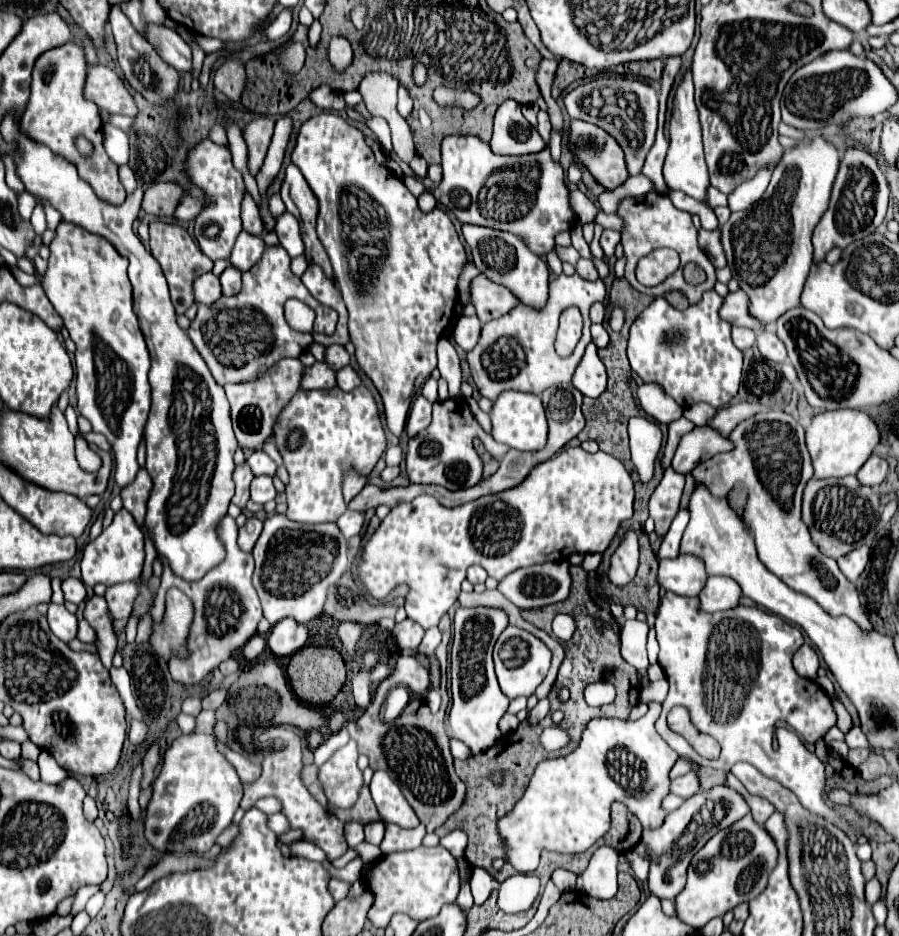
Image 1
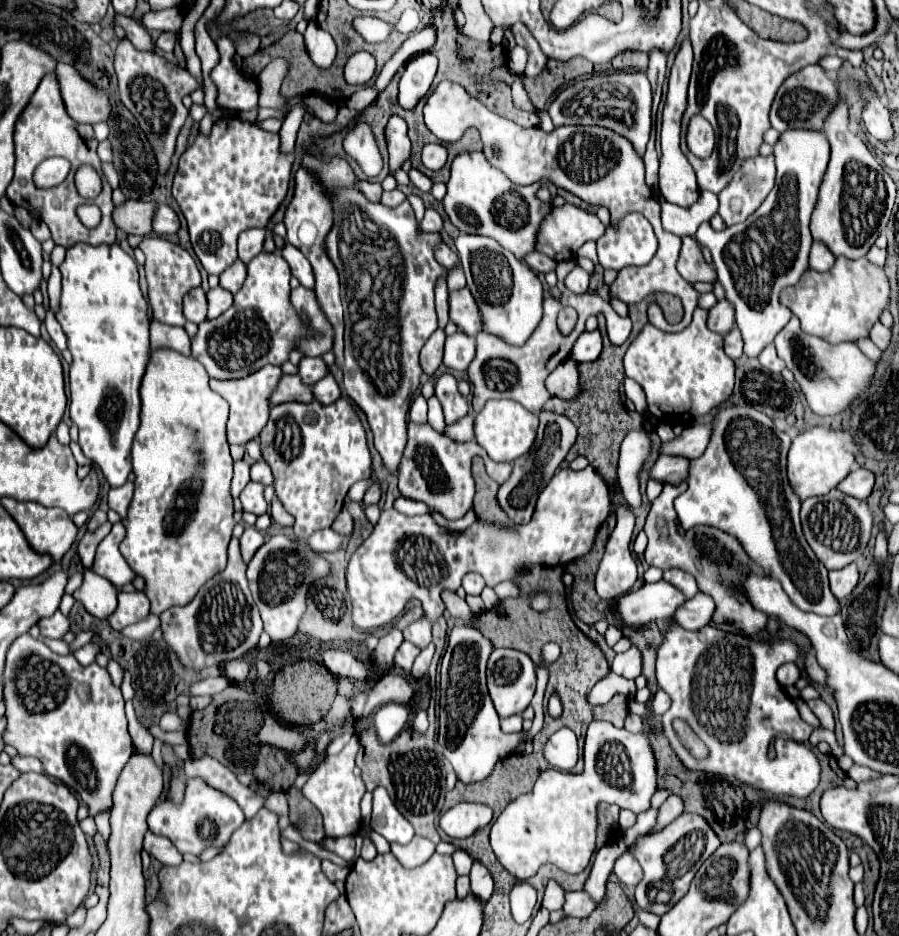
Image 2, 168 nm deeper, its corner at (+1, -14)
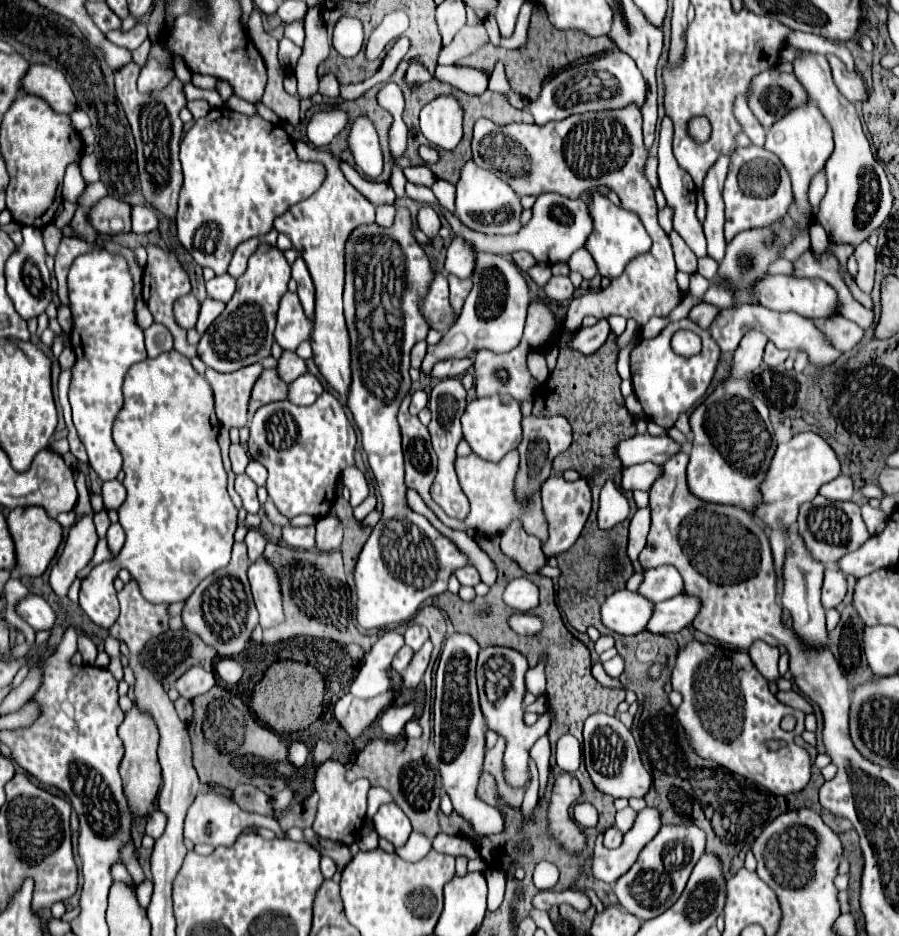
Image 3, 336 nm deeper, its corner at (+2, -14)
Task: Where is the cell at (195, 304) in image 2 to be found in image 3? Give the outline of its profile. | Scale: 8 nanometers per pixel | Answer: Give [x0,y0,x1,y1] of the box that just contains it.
[174,294,200,330]

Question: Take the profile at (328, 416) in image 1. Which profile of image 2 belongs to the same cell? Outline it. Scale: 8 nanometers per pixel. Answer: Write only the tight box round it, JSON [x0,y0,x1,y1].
[259,396,371,540]

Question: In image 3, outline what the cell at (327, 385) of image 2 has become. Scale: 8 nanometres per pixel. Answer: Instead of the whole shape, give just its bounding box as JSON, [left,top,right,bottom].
[288,374,324,406]

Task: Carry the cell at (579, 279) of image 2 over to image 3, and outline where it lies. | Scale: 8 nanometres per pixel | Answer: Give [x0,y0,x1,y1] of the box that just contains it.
[544,276,574,302]

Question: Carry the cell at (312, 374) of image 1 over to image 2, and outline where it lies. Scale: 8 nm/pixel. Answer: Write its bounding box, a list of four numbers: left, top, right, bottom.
[269,374,313,406]

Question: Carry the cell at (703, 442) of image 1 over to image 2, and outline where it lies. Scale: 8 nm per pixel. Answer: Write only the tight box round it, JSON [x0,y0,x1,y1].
[649,456,689,484]

